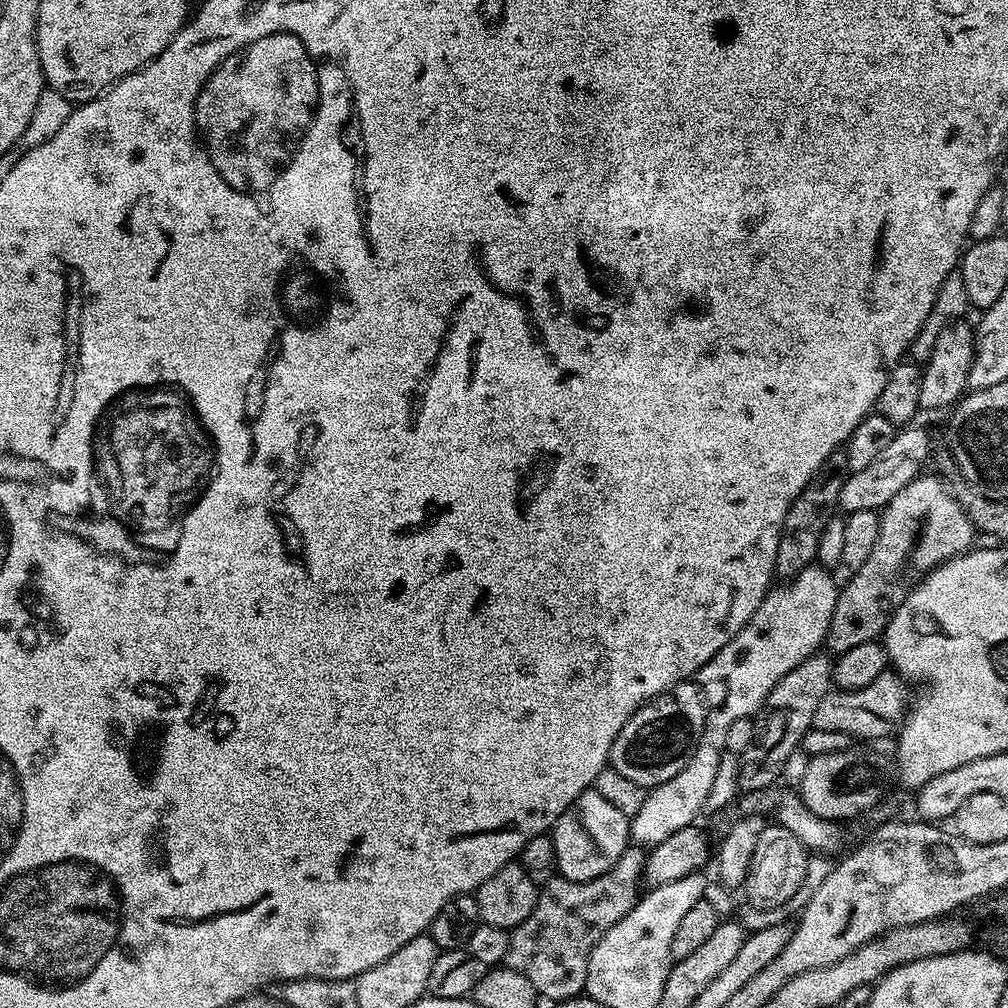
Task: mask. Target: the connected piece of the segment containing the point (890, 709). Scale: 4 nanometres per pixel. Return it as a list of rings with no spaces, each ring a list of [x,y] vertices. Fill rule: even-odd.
[[[889,670],[874,678],[874,682],[870,682],[870,686],[862,690],[830,690],[814,709],[812,727],[835,730],[837,734],[846,734],[855,739],[857,736],[860,740],[880,740],[891,732],[893,735],[899,729],[910,704],[907,687],[909,685],[895,671]]]

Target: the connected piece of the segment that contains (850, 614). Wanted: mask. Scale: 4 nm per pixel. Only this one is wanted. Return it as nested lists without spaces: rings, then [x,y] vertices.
[[[921,474],[910,482],[910,486],[898,490],[898,494],[894,494],[892,501],[880,512],[878,543],[874,546],[870,558],[866,558],[866,563],[852,574],[850,582],[839,589],[836,597],[834,618],[830,622],[826,641],[829,653],[839,654],[861,642],[883,637],[884,627],[890,622],[892,615],[925,575],[933,572],[939,564],[945,564],[973,547],[972,539],[977,538],[978,531],[970,522],[966,510],[957,502],[951,487],[939,475],[928,475]]]

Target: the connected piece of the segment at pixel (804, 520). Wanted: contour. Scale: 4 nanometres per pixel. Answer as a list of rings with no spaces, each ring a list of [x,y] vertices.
[[[825,471],[816,479],[811,480],[806,486],[806,490],[802,490],[802,494],[798,494],[798,498],[794,498],[794,502],[782,522],[775,571],[775,575],[781,581],[791,580],[793,576],[797,576],[801,570],[809,567],[816,560],[822,530],[826,530],[826,522],[830,522],[832,517],[837,515],[842,494],[842,476],[841,473],[827,472]]]

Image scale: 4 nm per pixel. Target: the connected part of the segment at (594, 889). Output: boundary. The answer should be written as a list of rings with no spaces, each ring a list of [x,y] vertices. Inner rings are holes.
[[[630,846],[622,854],[622,858],[618,858],[618,862],[614,862],[614,866],[606,870],[606,874],[587,880],[585,884],[567,880],[565,876],[559,874],[545,882],[536,893],[536,905],[534,910],[530,910],[530,918],[526,918],[519,926],[511,929],[510,946],[504,959],[506,967],[522,974],[522,978],[528,979],[530,986],[534,986],[536,993],[543,999],[545,996],[548,1000],[559,1002],[572,1000],[581,995],[586,986],[586,970],[594,946],[598,946],[602,934],[606,934],[610,926],[622,922],[622,918],[626,918],[626,914],[634,910],[636,901],[642,895],[645,857],[643,847]]]

